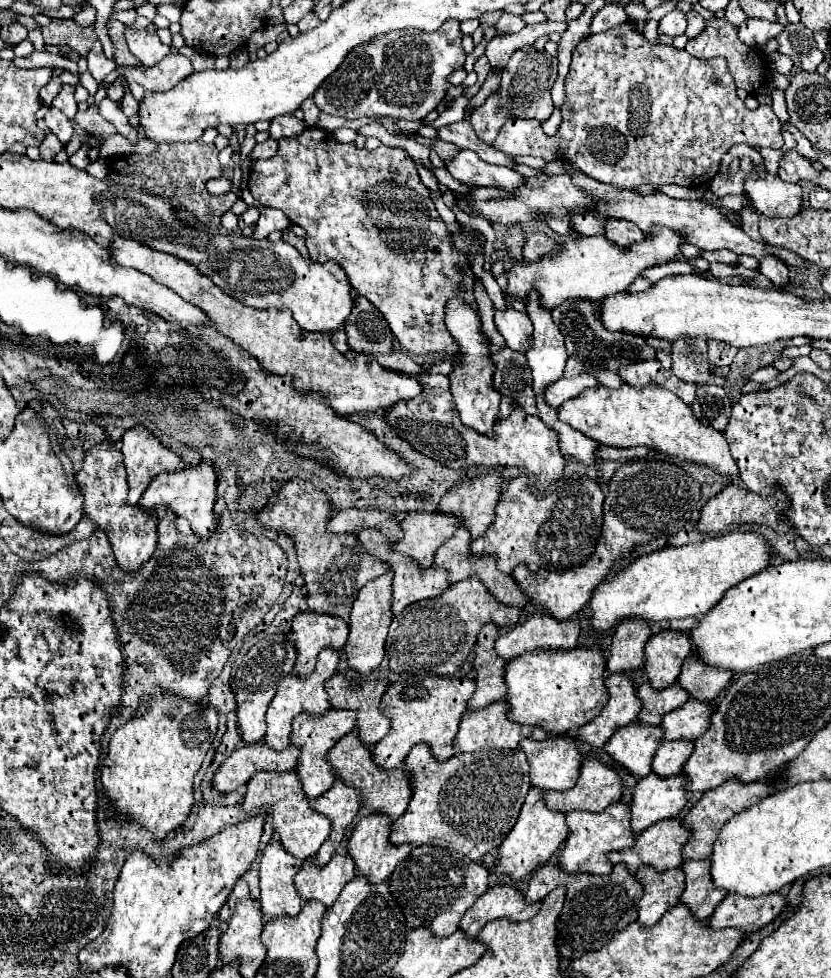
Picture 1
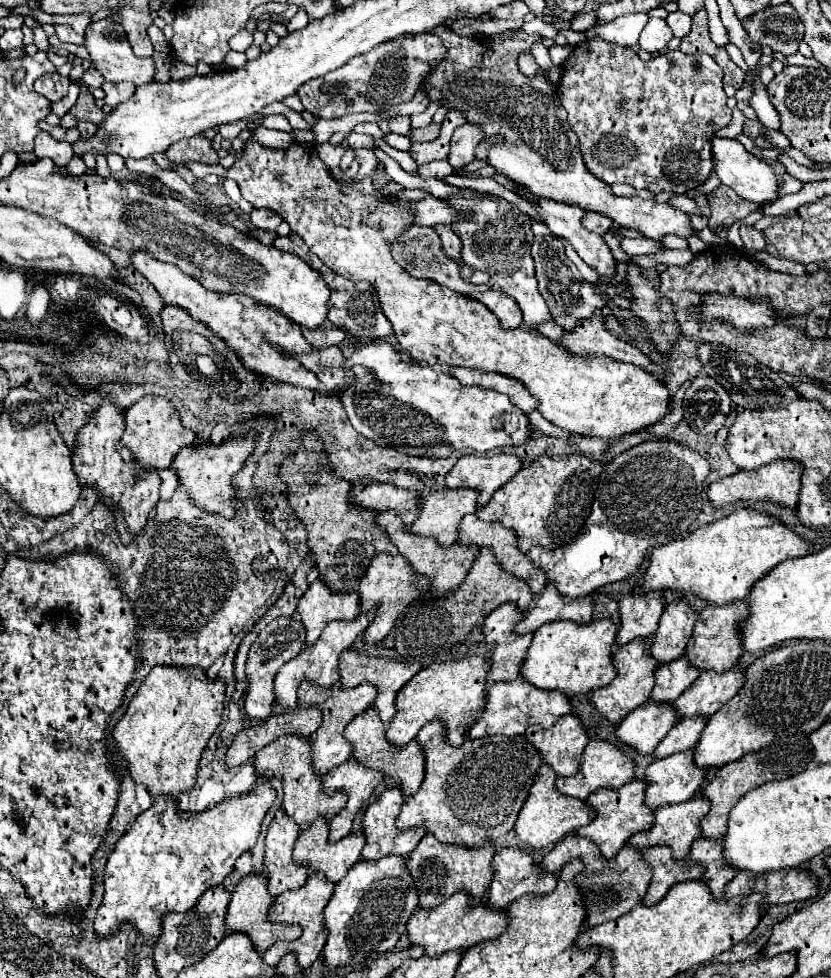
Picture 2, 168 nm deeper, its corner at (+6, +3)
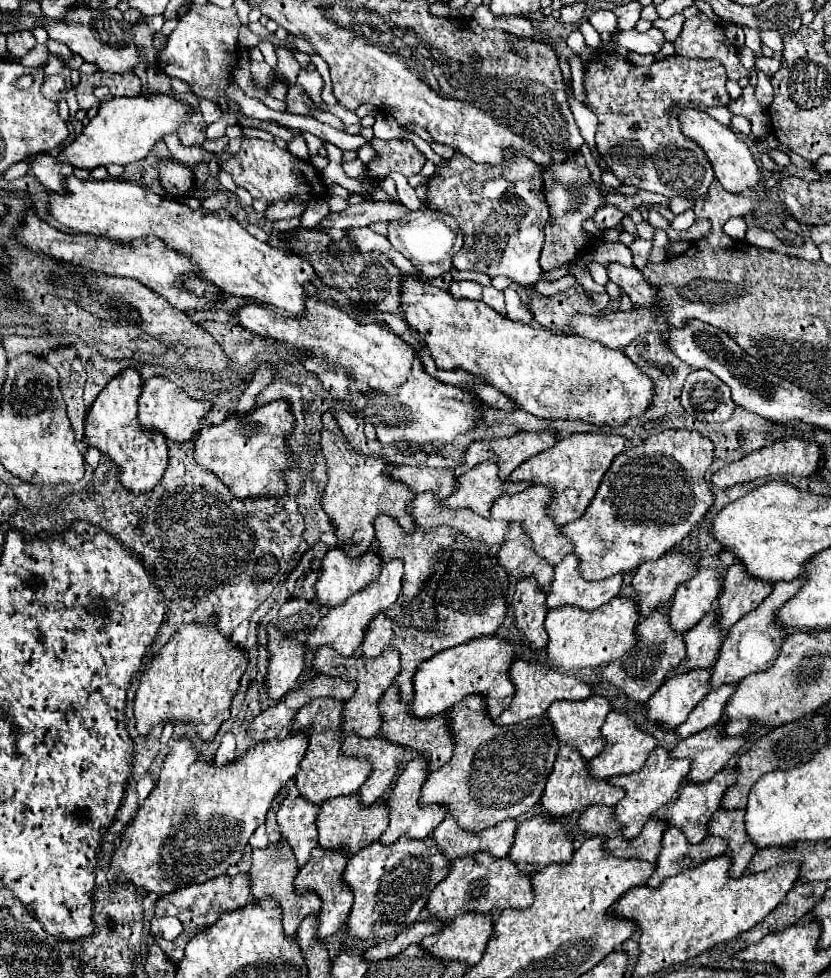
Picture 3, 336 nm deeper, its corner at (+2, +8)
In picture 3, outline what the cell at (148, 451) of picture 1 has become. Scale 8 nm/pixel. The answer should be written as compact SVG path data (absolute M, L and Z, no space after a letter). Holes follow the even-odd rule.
M152 377L152 379L148 379L144 383L142 395L138 399L138 405L140 405L140 409L138 409L140 425L144 425L148 429L158 429L160 433L166 435L168 441L176 441L176 443L188 441L196 433L196 429L200 427L202 417L212 407L210 401L192 399L190 395L186 395L184 389L180 389L178 385L174 385L166 377Z

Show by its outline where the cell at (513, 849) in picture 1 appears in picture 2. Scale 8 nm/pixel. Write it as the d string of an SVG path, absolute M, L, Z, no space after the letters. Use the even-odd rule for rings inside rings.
M540 766L538 776L530 788L530 794L528 794L528 798L518 814L518 822L514 826L516 838L534 850L554 846L558 840L570 836L574 830L578 830L580 826L586 826L594 818L594 812L588 810L586 802L556 792L554 780L556 780L556 774L550 770L550 766Z

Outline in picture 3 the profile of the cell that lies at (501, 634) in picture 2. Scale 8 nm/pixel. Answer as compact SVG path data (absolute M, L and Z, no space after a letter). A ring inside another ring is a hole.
M534 575L524 577L518 581L512 609L516 617L518 629L528 637L532 649L546 647L546 629L544 629L544 617L546 617L546 591L542 591L534 579Z

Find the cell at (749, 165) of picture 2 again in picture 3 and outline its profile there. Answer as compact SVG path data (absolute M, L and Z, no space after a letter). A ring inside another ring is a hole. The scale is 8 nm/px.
M694 107L680 109L678 121L680 121L680 129L682 129L684 137L698 143L704 149L708 161L712 163L714 177L722 183L722 187L726 191L738 193L738 191L744 191L744 189L752 189L760 183L760 169L758 169L748 145L730 127L718 123L706 111L698 111Z

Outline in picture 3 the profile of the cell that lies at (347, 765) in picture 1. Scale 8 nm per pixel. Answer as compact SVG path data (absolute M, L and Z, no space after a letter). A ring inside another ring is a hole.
M390 685L390 689L382 695L380 701L380 709L382 709L382 729L380 735L392 743L398 745L406 745L410 749L420 751L428 763L430 763L430 771L436 771L438 767L446 765L452 757L454 751L454 741L452 741L452 733L450 733L450 719L446 713L442 713L440 717L410 717L410 711L406 705L402 705L402 701L398 701L398 685Z

